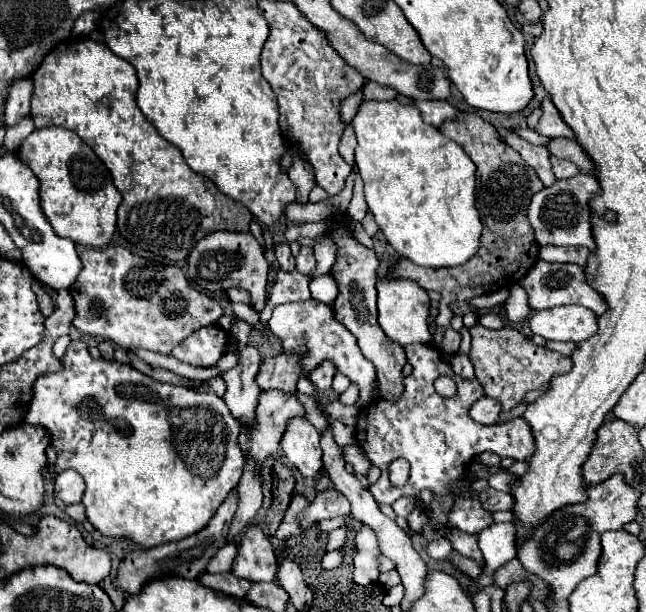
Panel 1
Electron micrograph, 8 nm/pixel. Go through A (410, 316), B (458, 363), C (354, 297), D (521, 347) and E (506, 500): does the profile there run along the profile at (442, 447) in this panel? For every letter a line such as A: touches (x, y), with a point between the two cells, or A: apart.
A: touches (416, 343)
B: touches (459, 375)
C: touches (399, 397)
D: touches (480, 385)
E: touches (482, 504)

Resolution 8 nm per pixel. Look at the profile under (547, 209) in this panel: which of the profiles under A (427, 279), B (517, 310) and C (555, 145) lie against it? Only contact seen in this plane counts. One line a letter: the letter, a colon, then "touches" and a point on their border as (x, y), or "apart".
A: touches (529, 221)
B: apart
C: touches (585, 172)

